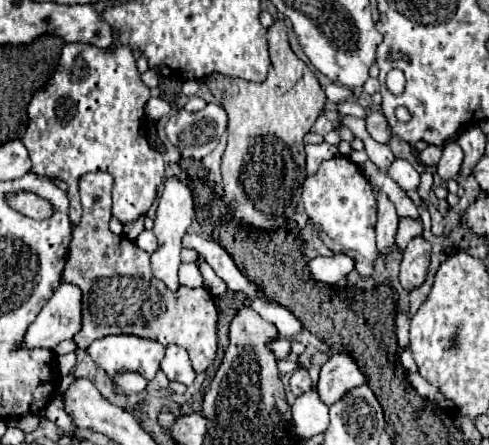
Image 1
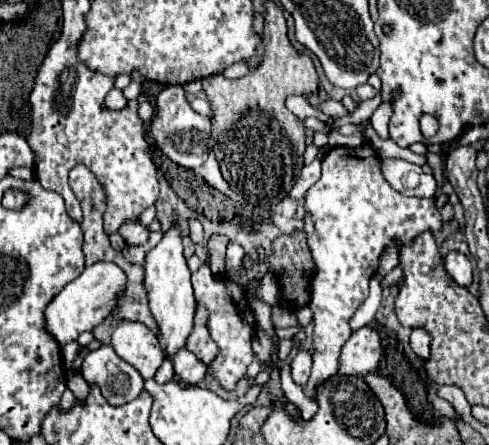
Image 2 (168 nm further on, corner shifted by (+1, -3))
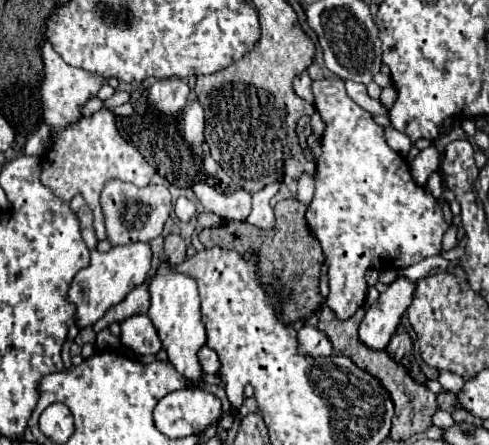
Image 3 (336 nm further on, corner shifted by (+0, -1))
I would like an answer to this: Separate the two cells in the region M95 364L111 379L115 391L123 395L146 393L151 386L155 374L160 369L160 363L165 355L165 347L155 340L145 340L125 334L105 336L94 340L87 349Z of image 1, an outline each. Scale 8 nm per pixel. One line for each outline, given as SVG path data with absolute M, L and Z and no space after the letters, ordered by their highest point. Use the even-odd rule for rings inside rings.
M121 334L94 340L87 354L108 375L108 379L134 372L152 382L160 369L165 347L155 340Z
M134 372L123 373L122 375L116 375L111 378L111 383L115 387L115 391L123 395L130 395L131 392L134 394L146 393L151 386L151 382Z

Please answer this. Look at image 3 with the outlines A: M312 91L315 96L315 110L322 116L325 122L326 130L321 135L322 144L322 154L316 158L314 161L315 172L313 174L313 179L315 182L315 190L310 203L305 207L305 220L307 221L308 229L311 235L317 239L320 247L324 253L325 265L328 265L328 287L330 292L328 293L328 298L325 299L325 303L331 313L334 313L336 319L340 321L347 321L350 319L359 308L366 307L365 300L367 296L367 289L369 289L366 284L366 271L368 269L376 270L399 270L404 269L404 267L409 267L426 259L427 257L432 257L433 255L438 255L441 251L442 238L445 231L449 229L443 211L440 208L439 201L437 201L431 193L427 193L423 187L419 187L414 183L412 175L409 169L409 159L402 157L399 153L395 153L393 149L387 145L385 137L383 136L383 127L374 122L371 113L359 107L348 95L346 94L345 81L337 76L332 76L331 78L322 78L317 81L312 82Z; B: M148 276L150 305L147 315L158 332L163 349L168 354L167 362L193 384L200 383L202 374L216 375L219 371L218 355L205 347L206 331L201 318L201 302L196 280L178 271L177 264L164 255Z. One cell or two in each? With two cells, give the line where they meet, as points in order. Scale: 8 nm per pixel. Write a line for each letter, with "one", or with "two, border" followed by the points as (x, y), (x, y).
A: one
B: two, border (204, 346), (196, 352), (198, 367), (203, 372)

